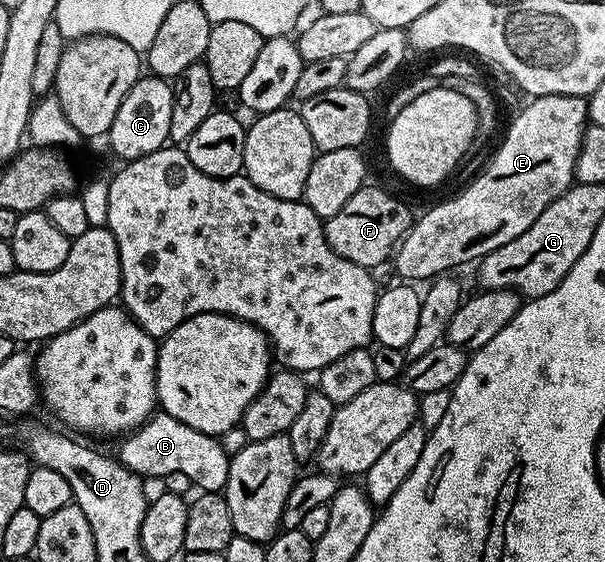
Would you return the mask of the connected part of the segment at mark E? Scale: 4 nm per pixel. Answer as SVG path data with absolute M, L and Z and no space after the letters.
M536 96L529 103L511 122L490 165L488 160L485 167L473 177L475 180L459 196L432 205L419 220L417 217L411 223L409 232L399 242L392 257L392 265L402 275L399 277L403 281L426 282L433 277L453 273L457 264L466 264L469 260L477 262L492 250L500 250L504 242L520 238L520 234L524 234L524 230L528 230L528 226L532 226L540 214L544 214L546 207L575 183L576 158L588 127L587 101L581 96Z

